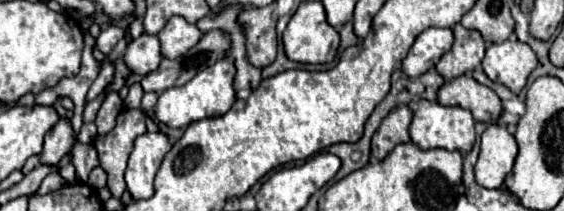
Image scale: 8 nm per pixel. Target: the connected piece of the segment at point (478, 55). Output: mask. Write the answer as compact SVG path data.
M461 24L453 26L453 48L437 62L437 72L449 82L465 72L473 72L485 56L485 40L477 30L467 30Z

